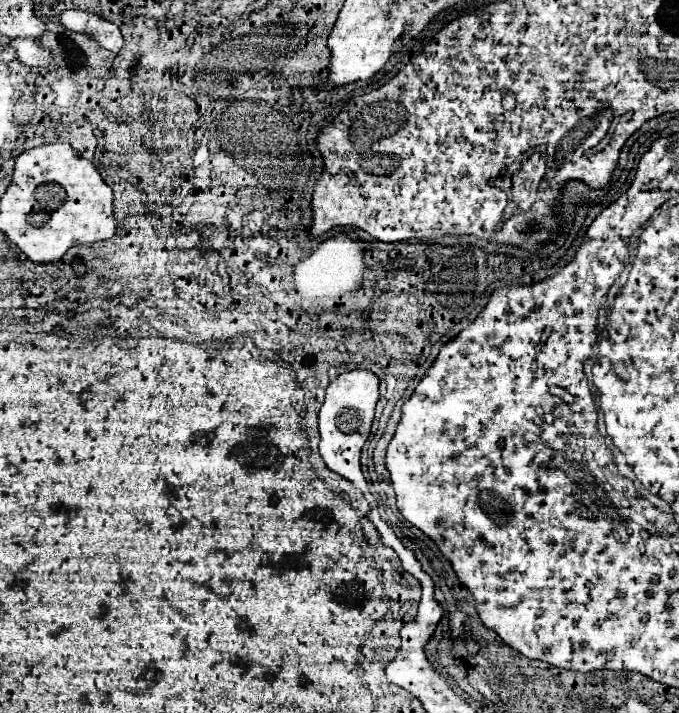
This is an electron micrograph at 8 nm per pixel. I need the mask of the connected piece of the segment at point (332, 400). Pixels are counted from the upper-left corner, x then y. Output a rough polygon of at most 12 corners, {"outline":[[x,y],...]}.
{"outline":[[338,375],[318,415],[326,467],[376,505],[360,469],[380,379]]}

